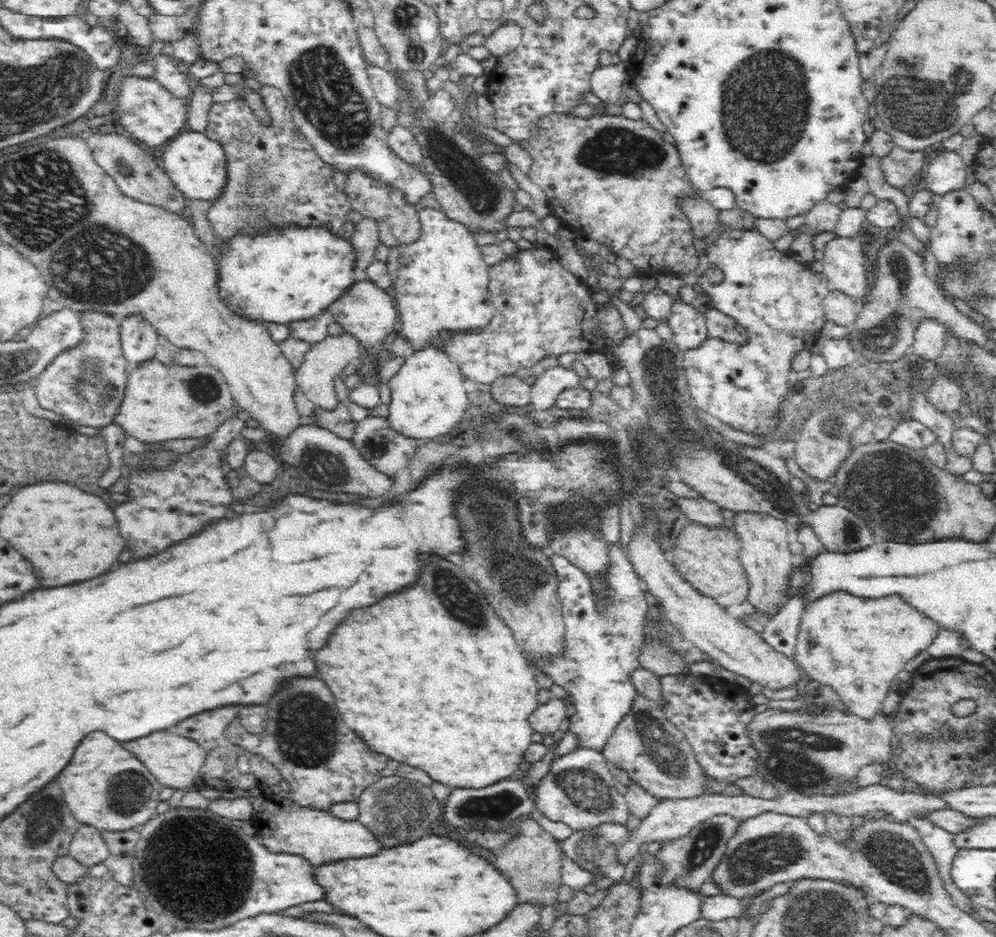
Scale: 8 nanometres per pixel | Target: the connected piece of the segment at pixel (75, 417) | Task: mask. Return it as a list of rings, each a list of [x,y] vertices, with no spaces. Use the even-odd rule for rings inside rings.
[[[90,313],[90,320],[84,322],[87,329],[86,342],[74,350],[64,351],[56,356],[54,362],[47,370],[37,376],[35,395],[39,405],[46,410],[53,410],[58,415],[77,422],[80,425],[109,425],[113,416],[118,412],[120,402],[124,398],[125,388],[129,371],[133,365],[124,356],[121,347],[120,331],[118,330],[118,319],[104,313]]]

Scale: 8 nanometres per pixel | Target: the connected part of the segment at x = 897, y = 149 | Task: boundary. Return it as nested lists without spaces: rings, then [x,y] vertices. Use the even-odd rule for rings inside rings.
[[[895,145],[888,156],[879,160],[879,167],[883,172],[885,181],[894,188],[908,190],[910,180],[921,174],[924,168],[924,151],[908,151],[901,146]]]

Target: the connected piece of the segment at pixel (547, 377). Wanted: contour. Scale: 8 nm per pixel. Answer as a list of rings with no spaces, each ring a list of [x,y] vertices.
[[[562,365],[548,368],[530,386],[531,403],[534,404],[535,410],[546,410],[554,406],[560,393],[580,386],[581,381],[574,369]]]

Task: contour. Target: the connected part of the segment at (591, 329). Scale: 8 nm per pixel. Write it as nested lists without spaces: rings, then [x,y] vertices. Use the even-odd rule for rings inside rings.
[[[532,246],[528,248],[528,250],[512,252],[512,254],[508,253],[508,257],[506,260],[502,260],[502,262],[498,262],[498,264],[494,264],[494,266],[490,266],[488,268],[489,272],[489,294],[491,295],[491,304],[493,305],[493,316],[492,320],[488,322],[482,328],[468,328],[468,329],[457,329],[456,332],[453,330],[442,330],[442,332],[438,332],[435,338],[435,342],[438,342],[439,346],[441,346],[442,350],[446,351],[447,354],[460,366],[461,373],[470,378],[472,382],[480,382],[480,384],[491,384],[497,379],[505,375],[514,375],[519,369],[529,369],[534,366],[534,364],[538,364],[540,360],[544,360],[546,356],[560,356],[560,354],[568,354],[568,352],[576,352],[576,353],[602,353],[606,359],[608,359],[608,363],[614,365],[619,360],[618,351],[616,348],[620,348],[628,338],[630,338],[630,332],[624,328],[624,322],[622,322],[622,314],[614,308],[614,304],[610,304],[610,302],[606,302],[606,304],[594,304],[592,302],[592,293],[590,288],[586,286],[586,283],[577,276],[574,276],[571,272],[568,272],[566,268],[562,267],[562,265],[558,264],[556,260],[554,260],[554,256],[552,256],[552,252],[548,252],[548,250],[544,250],[544,246]]]

